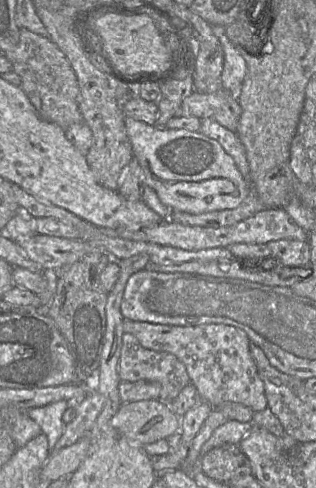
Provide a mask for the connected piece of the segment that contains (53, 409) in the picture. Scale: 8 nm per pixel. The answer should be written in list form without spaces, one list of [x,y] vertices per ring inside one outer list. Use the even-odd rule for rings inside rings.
[[[59,400],[27,411],[27,414],[40,426],[41,433],[44,433],[47,437],[49,456],[63,434],[65,423],[62,421],[62,415],[72,403],[67,400]]]

